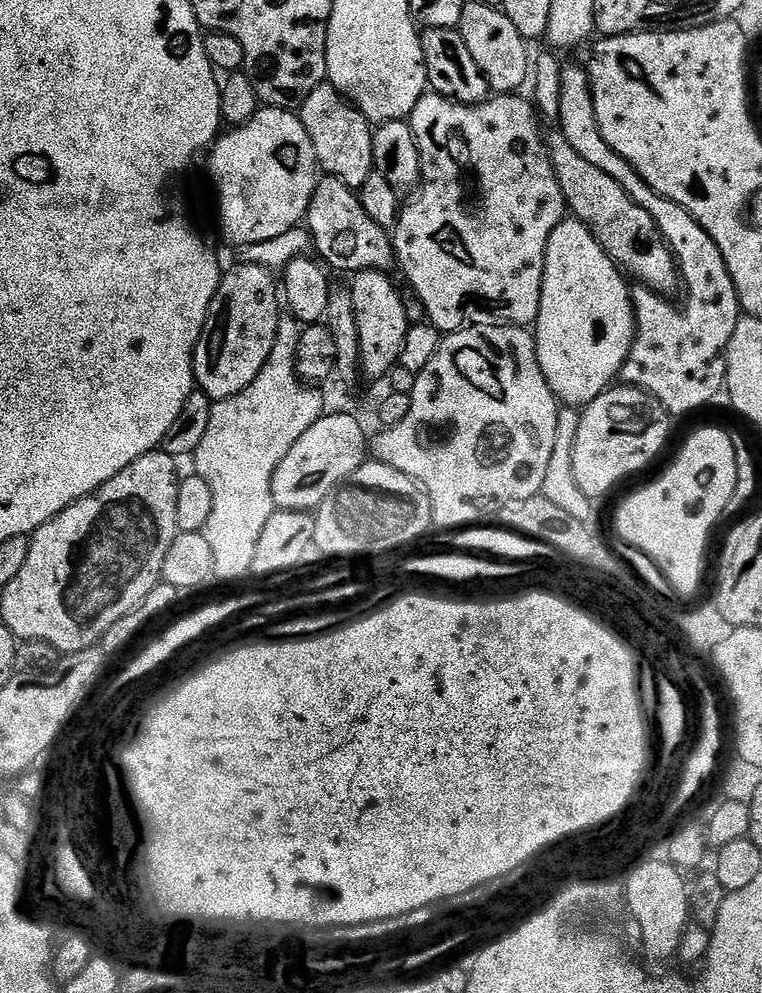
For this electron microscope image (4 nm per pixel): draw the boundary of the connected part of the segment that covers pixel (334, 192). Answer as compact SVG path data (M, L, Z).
M326 174L317 181L308 207L306 227L312 236L317 255L340 272L355 274L362 269L388 272L395 265L395 252L389 231L378 226L362 209L359 195L353 189L333 176Z

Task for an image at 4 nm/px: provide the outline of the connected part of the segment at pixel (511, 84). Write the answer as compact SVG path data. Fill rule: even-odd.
M479 2L465 3L458 31L493 93L512 94L520 90L523 84L525 87L530 76L529 45L503 10L482 6Z

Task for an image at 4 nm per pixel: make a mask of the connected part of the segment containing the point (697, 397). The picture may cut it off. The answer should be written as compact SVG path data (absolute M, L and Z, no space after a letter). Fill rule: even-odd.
M565 63L562 67L562 98L558 105L560 111L558 117L558 131L565 136L566 141L574 146L574 150L586 158L592 166L596 166L605 174L610 174L618 182L619 186L630 196L630 198L646 210L657 224L658 230L664 235L664 241L668 243L672 253L676 255L676 266L680 270L683 291L688 291L684 296L684 305L679 308L676 304L671 304L667 295L652 292L649 288L636 286L631 289L632 309L636 315L636 337L632 343L632 352L628 356L628 361L624 364L622 380L625 385L633 388L640 388L644 392L649 392L673 417L684 416L687 412L696 412L699 408L704 408L716 395L721 395L726 384L728 374L728 362L725 359L730 338L734 338L734 330L742 318L742 309L738 290L734 290L734 278L730 278L730 270L726 270L726 258L722 258L722 250L706 234L704 227L693 218L690 213L678 202L670 202L662 198L646 181L602 138L602 130L598 130L598 118L594 114L594 98L592 97L592 87L588 84L588 73L583 67L576 64Z

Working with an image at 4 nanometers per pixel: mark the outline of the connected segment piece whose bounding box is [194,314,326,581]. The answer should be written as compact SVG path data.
M281 315L278 334L274 338L274 350L270 350L266 366L262 366L258 378L254 378L254 382L250 382L246 390L213 403L206 435L202 437L202 443L198 445L194 457L195 475L201 476L214 493L214 510L210 510L210 522L206 522L203 533L214 554L214 576L217 581L240 580L251 573L258 538L272 513L277 511L272 497L274 470L278 470L278 462L282 462L282 458L290 454L290 446L294 446L294 442L298 442L298 438L302 438L302 434L306 434L306 430L310 430L310 426L314 426L314 422L318 422L326 412L321 389L309 386L296 372L301 327L300 321L293 320L291 315Z

